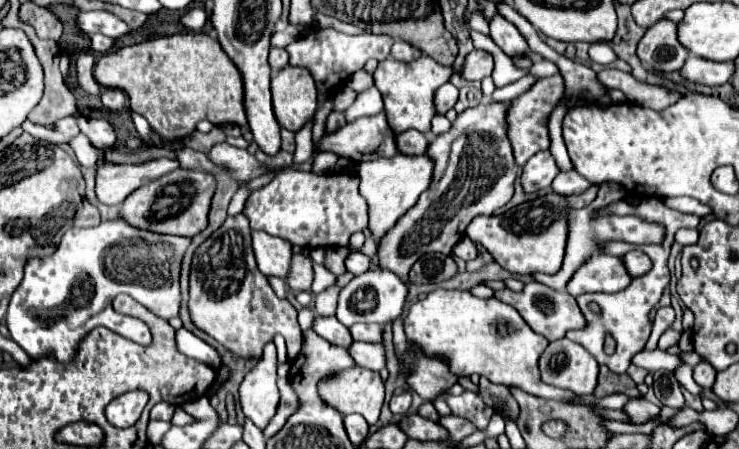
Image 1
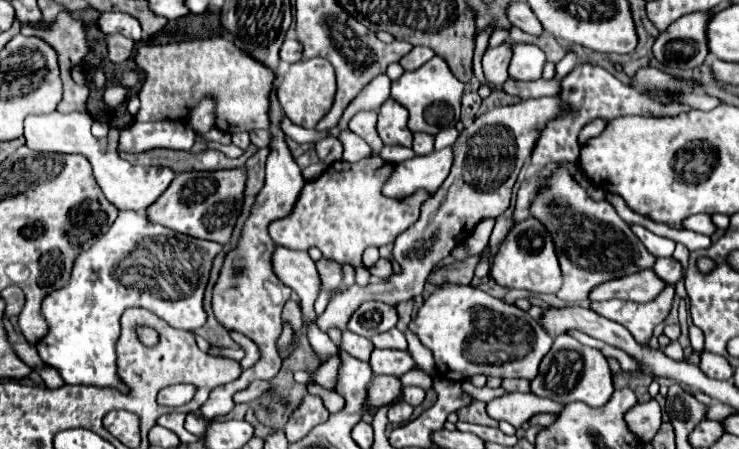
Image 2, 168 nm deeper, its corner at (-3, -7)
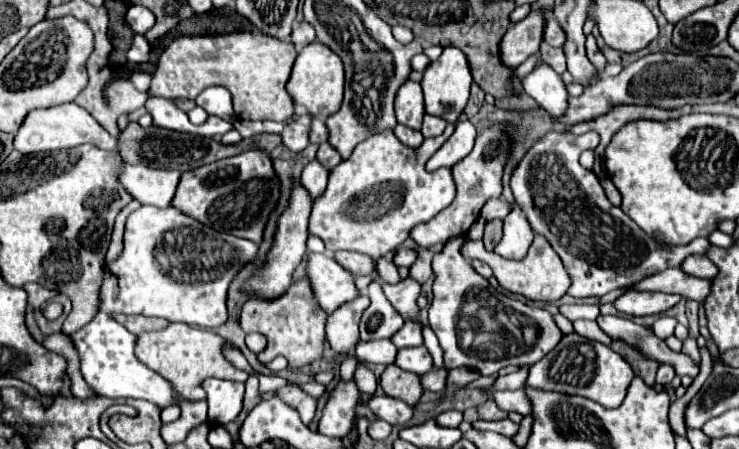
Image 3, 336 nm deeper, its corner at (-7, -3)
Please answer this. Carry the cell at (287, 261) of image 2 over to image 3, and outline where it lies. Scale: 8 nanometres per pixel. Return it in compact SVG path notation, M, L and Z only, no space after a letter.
M307 254L307 280L313 290L315 302L329 314L339 304L359 296L355 278L349 276L329 254Z

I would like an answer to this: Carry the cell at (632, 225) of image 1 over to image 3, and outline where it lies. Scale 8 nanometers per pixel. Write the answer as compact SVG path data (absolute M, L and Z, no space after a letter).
M551 132L525 154L511 176L515 202L523 208L531 228L543 234L559 254L571 276L567 294L573 298L601 298L615 288L633 286L655 272L677 268L687 256L703 254L709 248L707 238L695 238L685 246L657 244L619 206L613 206L597 176L579 164L581 152L597 146L597 132L583 136Z

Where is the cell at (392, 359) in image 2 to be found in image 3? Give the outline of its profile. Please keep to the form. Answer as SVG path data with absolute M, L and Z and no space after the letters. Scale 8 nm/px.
M425 346L401 348L395 356L395 366L415 372L415 374L425 374L433 368L433 360L431 360L431 354L427 352Z

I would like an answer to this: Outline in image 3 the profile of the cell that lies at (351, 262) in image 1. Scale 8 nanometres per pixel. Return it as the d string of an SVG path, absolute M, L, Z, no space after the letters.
M399 248L395 252L393 262L395 262L395 266L407 266L409 268L415 262L415 252L413 250L407 250L407 248Z

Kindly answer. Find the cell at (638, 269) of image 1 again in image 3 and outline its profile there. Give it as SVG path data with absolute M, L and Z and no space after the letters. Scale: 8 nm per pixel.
M689 256L687 260L683 260L681 270L689 276L697 276L697 278L713 278L717 274L715 264L711 264L711 260L707 256Z

